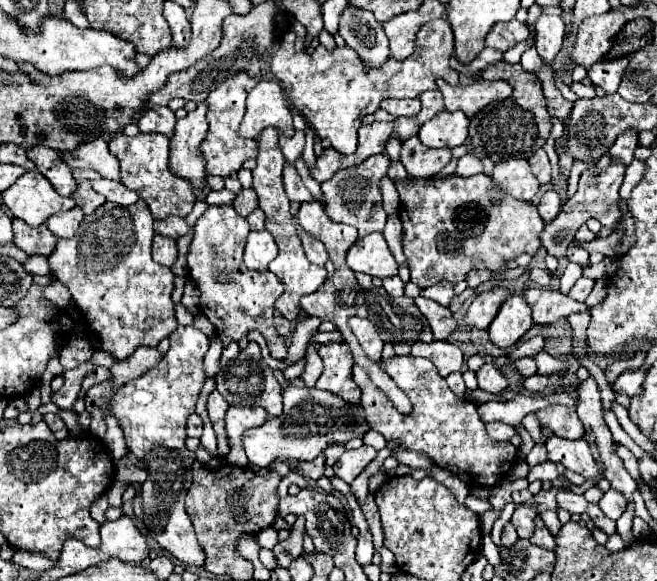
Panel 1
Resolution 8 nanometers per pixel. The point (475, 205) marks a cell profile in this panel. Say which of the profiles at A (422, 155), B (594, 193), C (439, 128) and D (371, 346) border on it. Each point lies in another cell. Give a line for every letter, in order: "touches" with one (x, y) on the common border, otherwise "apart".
A: touches (423, 177)
B: touches (540, 235)
C: apart
D: apart

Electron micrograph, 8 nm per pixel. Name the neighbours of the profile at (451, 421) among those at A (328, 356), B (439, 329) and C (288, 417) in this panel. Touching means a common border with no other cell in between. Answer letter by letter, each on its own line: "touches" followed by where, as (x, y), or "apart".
A: touches (356, 383)
B: apart
C: touches (366, 415)

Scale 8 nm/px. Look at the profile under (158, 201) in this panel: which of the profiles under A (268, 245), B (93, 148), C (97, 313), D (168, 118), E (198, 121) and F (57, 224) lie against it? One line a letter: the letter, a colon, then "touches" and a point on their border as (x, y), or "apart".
A: apart
B: touches (115, 158)
C: touches (147, 207)
D: touches (157, 132)
E: touches (179, 176)
F: apart

